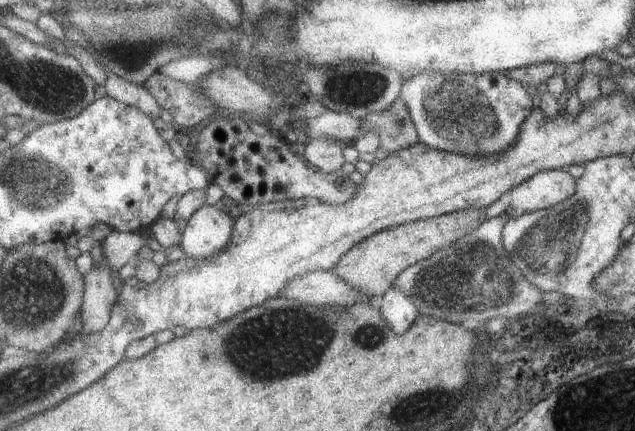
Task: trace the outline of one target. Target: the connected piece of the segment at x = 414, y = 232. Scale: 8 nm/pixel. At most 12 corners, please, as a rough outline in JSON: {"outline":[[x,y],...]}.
{"outline":[[484,209],[383,230],[335,274],[381,299],[407,268],[475,231]]}

